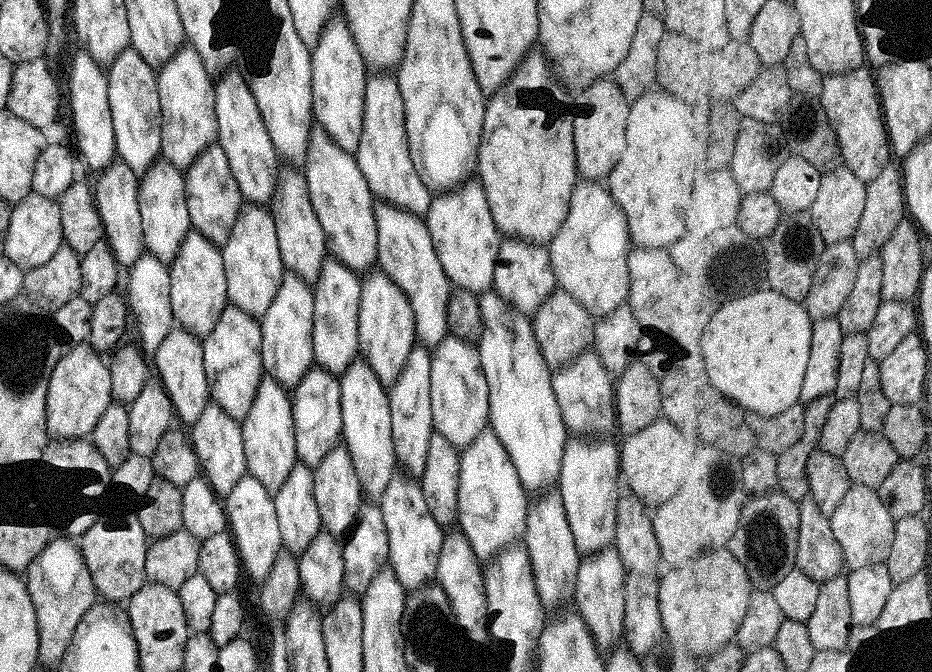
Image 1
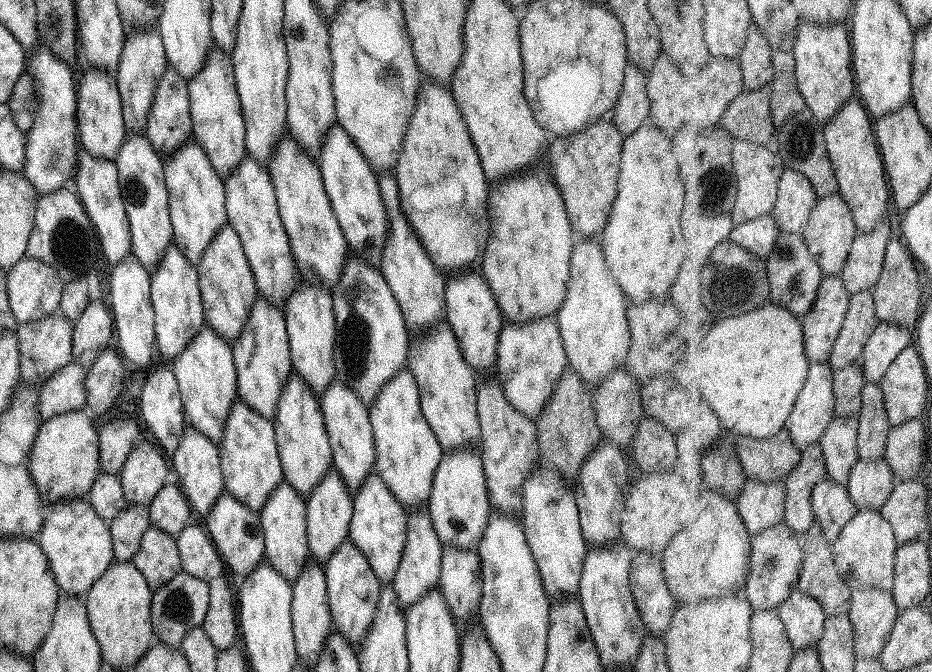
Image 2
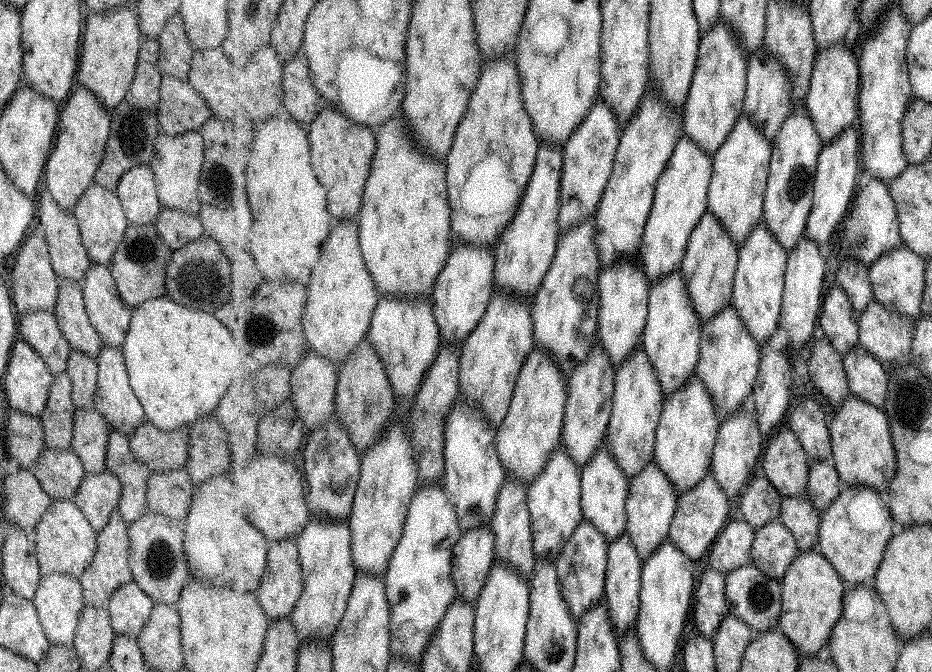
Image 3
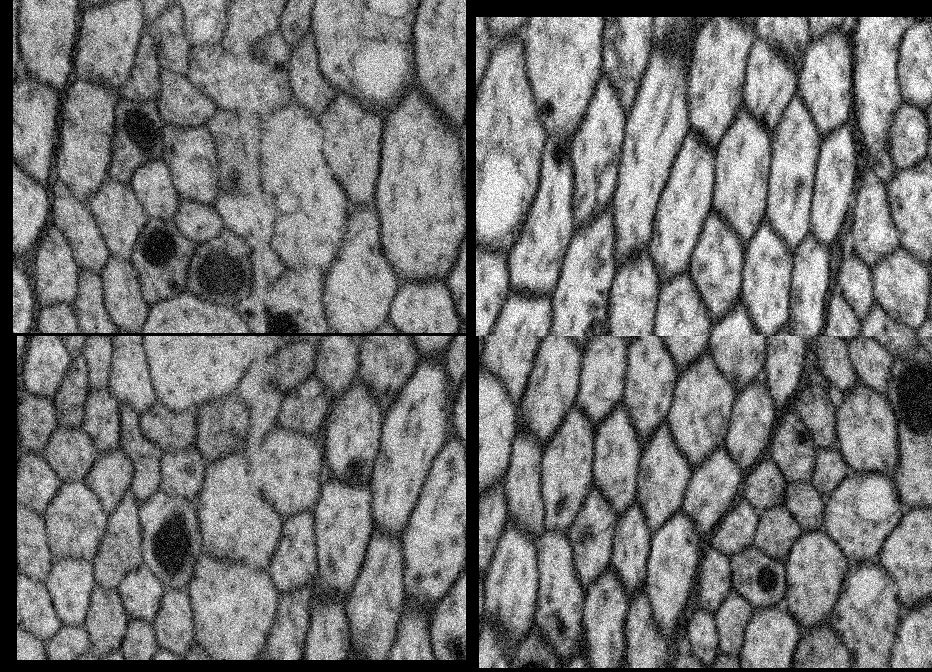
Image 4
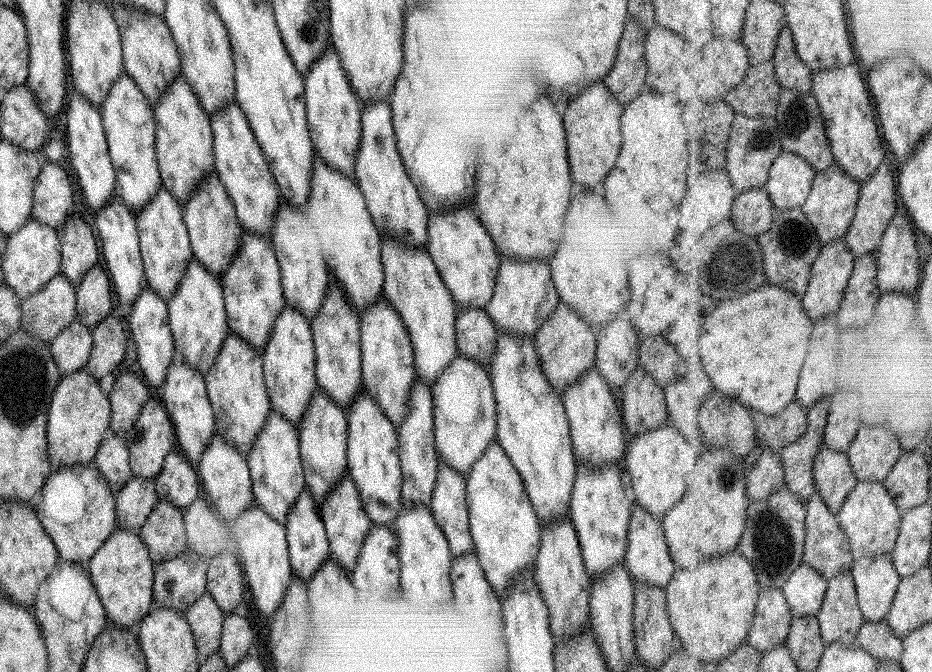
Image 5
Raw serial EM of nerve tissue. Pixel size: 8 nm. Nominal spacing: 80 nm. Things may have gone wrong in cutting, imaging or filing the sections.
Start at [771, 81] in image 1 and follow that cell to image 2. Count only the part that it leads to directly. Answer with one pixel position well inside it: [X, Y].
[749, 119]

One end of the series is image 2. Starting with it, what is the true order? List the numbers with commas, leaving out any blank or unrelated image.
2, 3, 4, 5, 1

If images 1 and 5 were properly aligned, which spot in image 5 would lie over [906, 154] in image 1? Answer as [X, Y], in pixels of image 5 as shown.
[899, 137]

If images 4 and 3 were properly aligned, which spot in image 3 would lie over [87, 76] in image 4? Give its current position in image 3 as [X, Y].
[90, 73]

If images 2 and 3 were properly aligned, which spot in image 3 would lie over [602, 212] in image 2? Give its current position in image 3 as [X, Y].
[329, 212]

